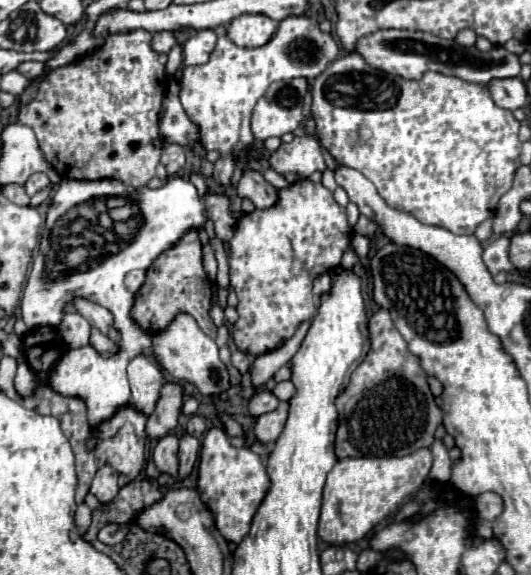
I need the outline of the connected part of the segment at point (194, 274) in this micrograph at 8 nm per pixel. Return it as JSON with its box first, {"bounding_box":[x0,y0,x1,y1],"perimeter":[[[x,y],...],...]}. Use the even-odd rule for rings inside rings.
{"bounding_box":[132,232,216,338],"perimeter":[[[188,232],[176,248],[170,248],[152,264],[146,272],[146,282],[140,288],[140,292],[134,298],[132,306],[132,320],[148,334],[158,334],[168,328],[168,324],[174,320],[176,314],[186,312],[192,314],[198,326],[204,334],[210,338],[216,338],[216,326],[212,324],[208,312],[210,312],[210,298],[212,298],[212,282],[208,280],[204,268],[202,268],[202,244],[198,238],[198,232]]]}

